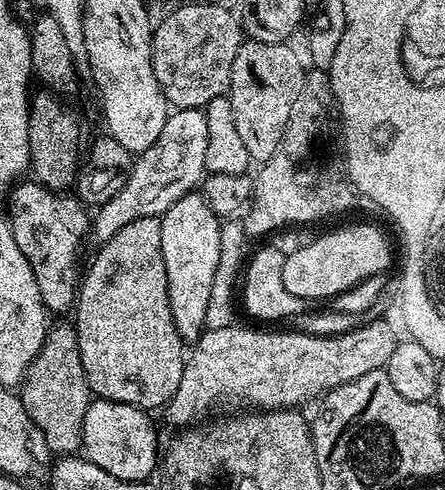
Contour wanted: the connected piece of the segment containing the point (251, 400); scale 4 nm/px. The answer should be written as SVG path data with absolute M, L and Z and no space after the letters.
M375 320L372 324L360 323L350 330L340 331L332 336L310 336L307 333L287 330L287 332L262 332L259 328L239 328L232 326L213 330L207 328L183 361L181 382L175 391L175 398L166 405L165 413L171 420L179 420L186 412L191 412L195 404L248 404L251 410L295 410L310 396L318 397L345 382L361 378L373 370L386 365L389 354L393 354L397 335L387 324Z

